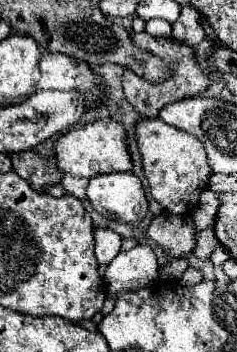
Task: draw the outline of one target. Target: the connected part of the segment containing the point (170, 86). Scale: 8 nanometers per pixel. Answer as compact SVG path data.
M146 32L132 34L130 38L132 38L134 46L138 46L138 48L144 50L144 52L166 52L166 64L168 64L170 70L172 70L172 74L170 74L168 78L164 78L162 82L156 82L156 84L144 80L142 76L134 74L132 70L124 70L124 80L122 80L124 94L126 94L128 102L130 102L130 106L132 106L138 114L142 114L142 116L146 116L146 118L154 118L154 116L158 116L158 112L160 112L160 108L162 108L164 104L170 104L170 102L174 102L174 100L182 100L182 98L186 98L186 96L202 94L202 92L210 86L210 74L200 66L198 58L196 58L194 46L188 46L186 42L176 40L176 38L154 38L154 36L150 36L150 34L146 34Z

